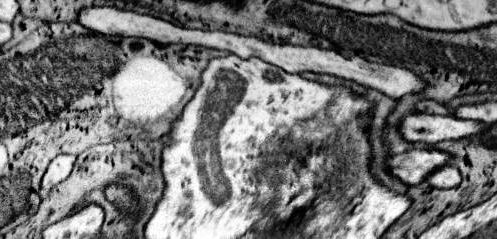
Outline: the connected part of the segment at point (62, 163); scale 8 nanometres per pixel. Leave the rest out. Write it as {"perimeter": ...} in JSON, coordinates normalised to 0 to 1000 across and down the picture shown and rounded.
{"perimeter":[[[115,653],[91,736],[87,736],[87,762],[82,762],[82,812],[95,812],[111,770],[119,770],[123,753],[131,753],[139,728],[143,728],[143,703],[147,703],[147,678],[151,678],[151,653]]]}

